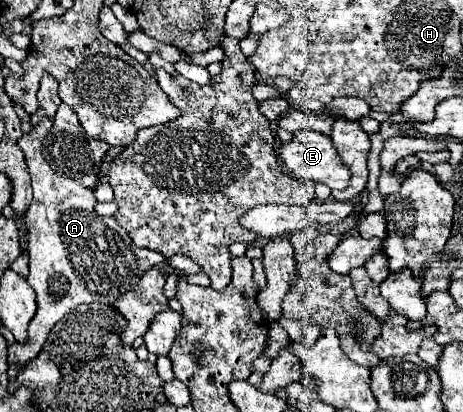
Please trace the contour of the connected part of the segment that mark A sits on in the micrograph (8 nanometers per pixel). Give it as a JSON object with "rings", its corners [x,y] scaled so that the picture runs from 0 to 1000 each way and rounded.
{"rings":[[[91,284],[82,303],[69,308],[69,318],[52,323],[39,337],[39,357],[52,371],[56,400],[60,400],[60,420],[69,434],[69,464],[73,464],[73,488],[65,493],[60,512],[56,512],[56,546],[65,556],[60,570],[60,619],[65,619],[65,667],[60,667],[60,687],[65,697],[78,706],[78,765],[65,779],[60,794],[60,857],[65,871],[73,871],[86,852],[91,837],[104,818],[104,808],[112,803],[112,794],[138,774],[143,765],[160,760],[168,740],[177,735],[246,735],[259,716],[268,716],[272,706],[281,706],[285,697],[298,692],[298,677],[328,653],[333,643],[350,638],[354,624],[328,604],[302,604],[285,590],[285,580],[276,575],[276,566],[251,541],[251,532],[242,527],[212,527],[203,517],[203,468],[190,454],[177,454],[177,444],[168,444],[164,434],[151,434],[143,425],[125,425],[125,415],[117,415],[117,405],[108,405],[108,396],[99,396],[99,376],[91,376],[91,337],[104,328],[112,294],[104,284]]]}

